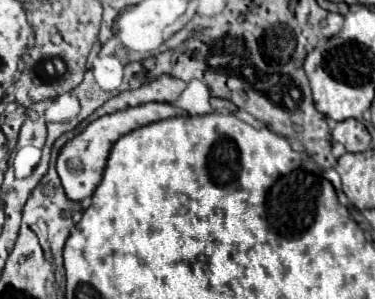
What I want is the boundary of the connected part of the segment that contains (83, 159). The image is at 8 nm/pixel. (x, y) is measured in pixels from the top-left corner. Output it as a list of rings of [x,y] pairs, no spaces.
[[[147,103],[147,105],[139,105],[139,107],[131,107],[131,109],[123,109],[123,111],[117,111],[117,113],[111,113],[111,115],[103,115],[97,121],[89,123],[83,133],[75,135],[73,139],[69,139],[63,145],[63,149],[61,149],[59,157],[57,157],[57,173],[59,173],[59,179],[63,183],[67,199],[81,203],[83,199],[93,195],[95,187],[101,183],[109,151],[111,151],[113,143],[119,137],[131,133],[137,127],[143,127],[143,125],[149,125],[149,123],[155,123],[155,121],[161,121],[161,119],[177,117],[177,115],[187,115],[187,113],[185,111],[177,111],[169,103]]]

